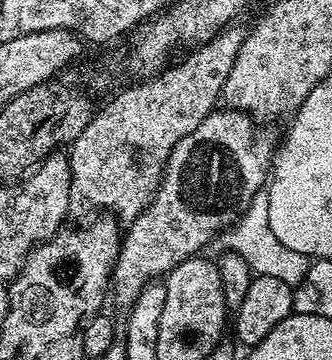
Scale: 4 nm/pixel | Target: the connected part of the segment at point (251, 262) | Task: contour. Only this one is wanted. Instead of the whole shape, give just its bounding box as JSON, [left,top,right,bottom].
[200,188,312,288]

